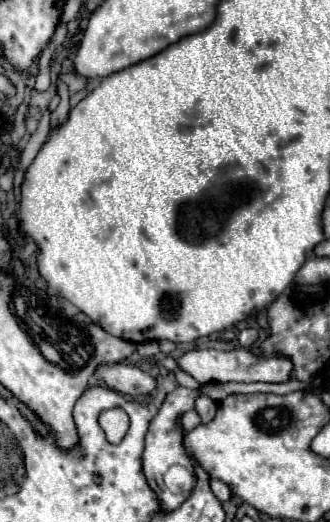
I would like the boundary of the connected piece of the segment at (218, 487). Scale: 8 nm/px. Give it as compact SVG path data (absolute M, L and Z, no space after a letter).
M211 480L211 490L213 490L213 494L215 494L221 502L225 502L225 500L231 498L231 490L229 490L221 480Z

